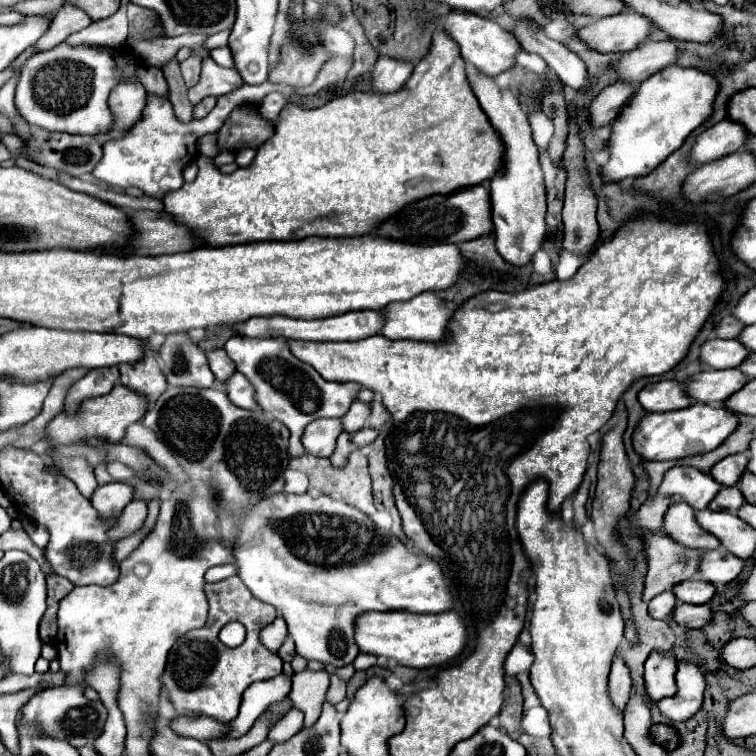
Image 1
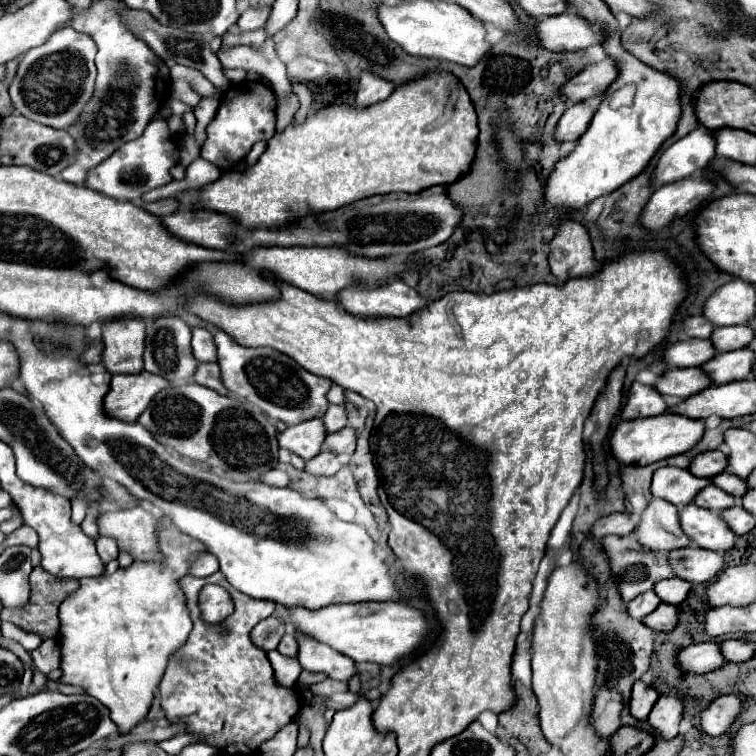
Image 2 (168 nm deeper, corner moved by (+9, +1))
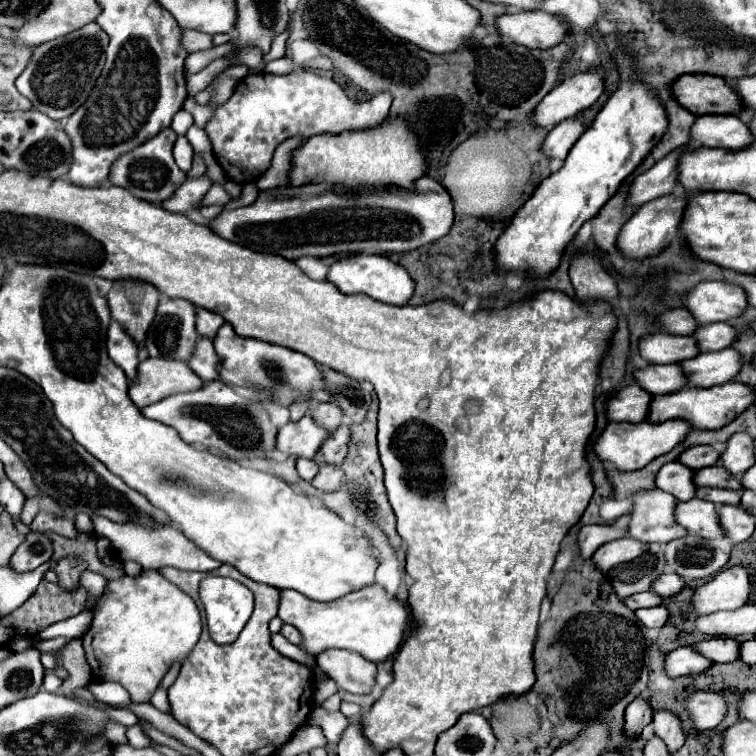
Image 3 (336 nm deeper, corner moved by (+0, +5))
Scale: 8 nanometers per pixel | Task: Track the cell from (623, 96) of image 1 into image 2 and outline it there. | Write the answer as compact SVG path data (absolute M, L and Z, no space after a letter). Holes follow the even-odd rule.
M577 102L577 104L569 106L557 124L555 136L559 136L559 142L579 140L585 134L585 130L589 128L593 114L595 114L595 110L589 108L585 102Z

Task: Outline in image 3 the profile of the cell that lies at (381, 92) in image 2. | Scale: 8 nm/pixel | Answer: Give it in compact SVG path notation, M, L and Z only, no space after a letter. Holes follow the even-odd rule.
M310 70L292 72L286 76L250 74L238 82L232 98L214 112L212 120L208 122L208 128L204 128L204 130L210 136L210 140L214 144L216 160L220 162L220 166L224 168L228 178L238 182L240 186L244 186L246 182L260 178L260 174L264 174L270 168L276 146L280 142L284 142L286 138L302 136L304 140L308 140L310 136L316 136L316 134L342 134L346 130L376 128L388 118L390 102L392 102L392 96L388 96L388 92L376 94L372 100L366 100L366 102L353 101L346 96L343 89L332 78L318 76Z

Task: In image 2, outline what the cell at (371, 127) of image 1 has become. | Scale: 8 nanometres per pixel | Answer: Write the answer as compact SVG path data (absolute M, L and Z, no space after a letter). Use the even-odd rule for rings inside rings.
M431 70L419 76L419 80L403 82L387 100L367 108L333 104L319 108L301 124L293 120L269 140L257 164L245 172L223 174L219 180L201 188L179 192L175 200L183 208L201 206L203 210L231 216L231 220L243 228L283 228L297 218L331 212L361 198L389 192L421 192L437 184L453 184L471 168L477 134L477 114L465 86L447 70Z

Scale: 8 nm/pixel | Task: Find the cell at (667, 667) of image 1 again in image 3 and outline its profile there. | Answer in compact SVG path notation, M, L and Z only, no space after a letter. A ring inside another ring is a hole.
M636 698L628 708L626 708L626 724L624 724L624 736L634 740L640 736L646 724L652 722L652 708L644 704L642 698Z

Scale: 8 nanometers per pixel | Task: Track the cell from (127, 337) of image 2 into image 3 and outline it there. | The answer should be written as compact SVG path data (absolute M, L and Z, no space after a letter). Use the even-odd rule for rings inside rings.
M114 280L114 286L106 298L112 318L118 320L142 346L146 330L156 312L160 292L154 288L154 284L142 280Z

